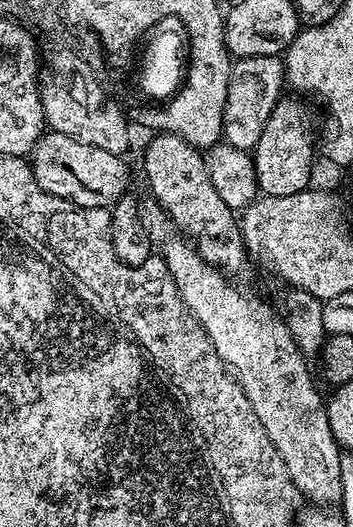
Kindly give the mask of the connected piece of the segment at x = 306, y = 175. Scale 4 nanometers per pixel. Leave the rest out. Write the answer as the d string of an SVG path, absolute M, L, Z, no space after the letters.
M293 94L279 99L251 152L257 187L264 195L288 196L308 189L310 185L315 128L308 106L301 104L299 99Z

